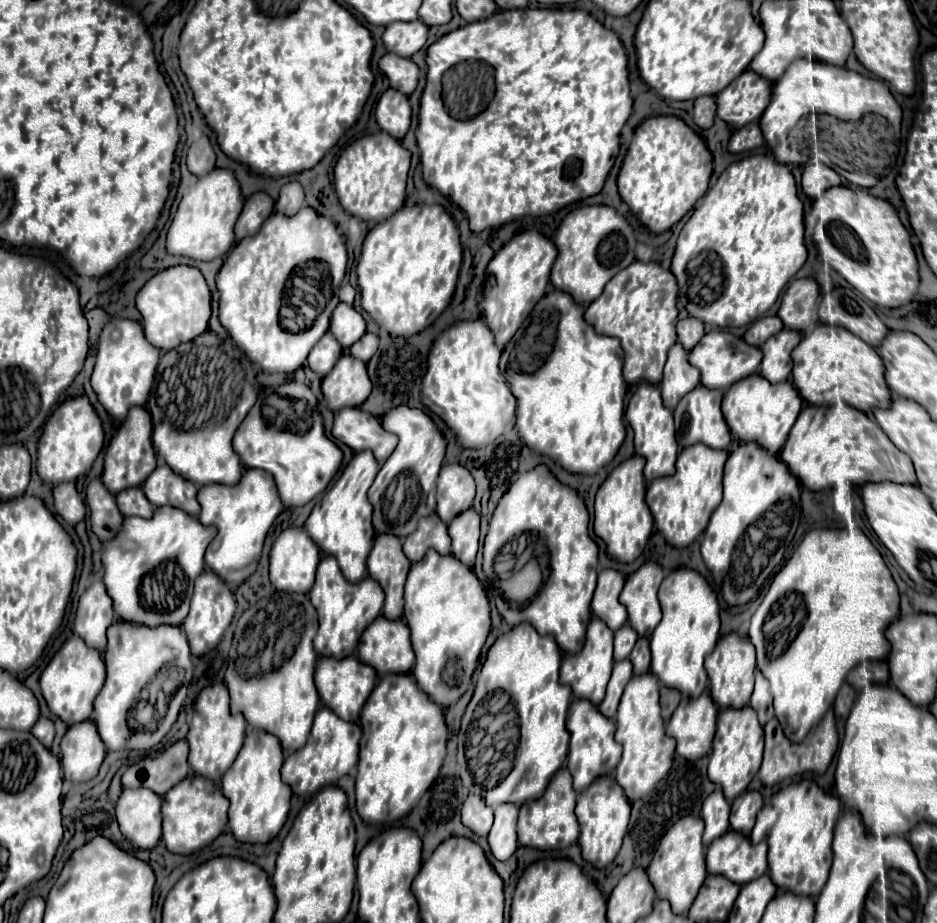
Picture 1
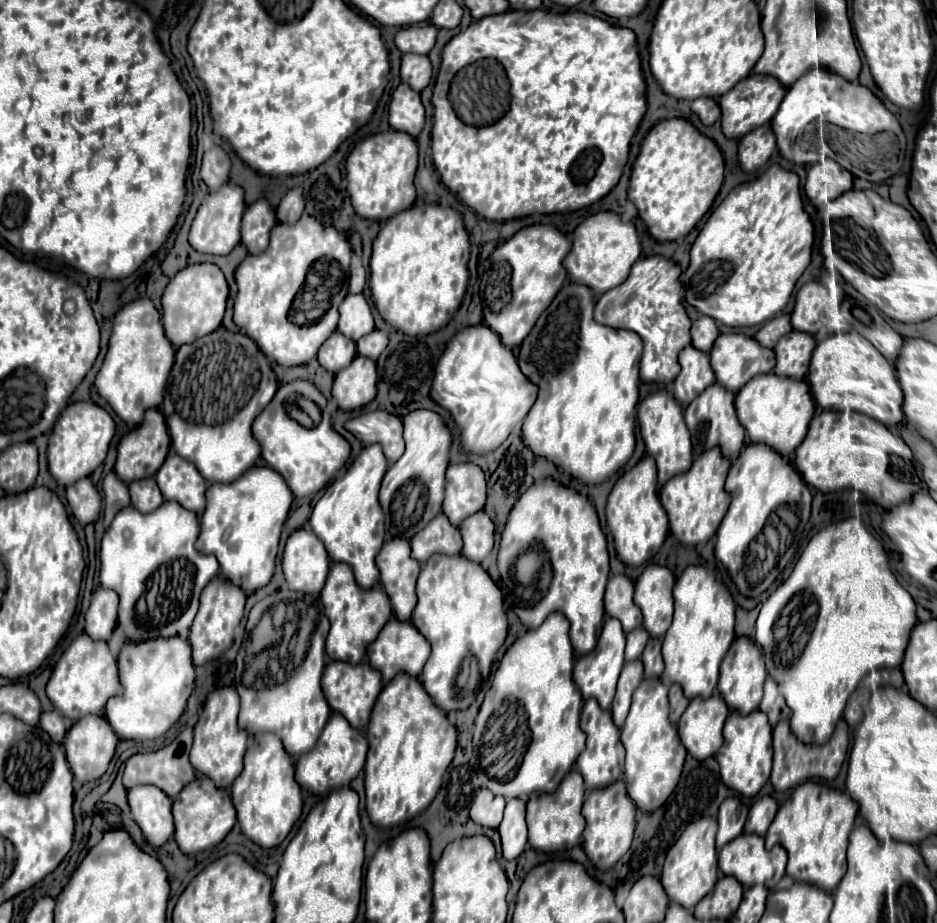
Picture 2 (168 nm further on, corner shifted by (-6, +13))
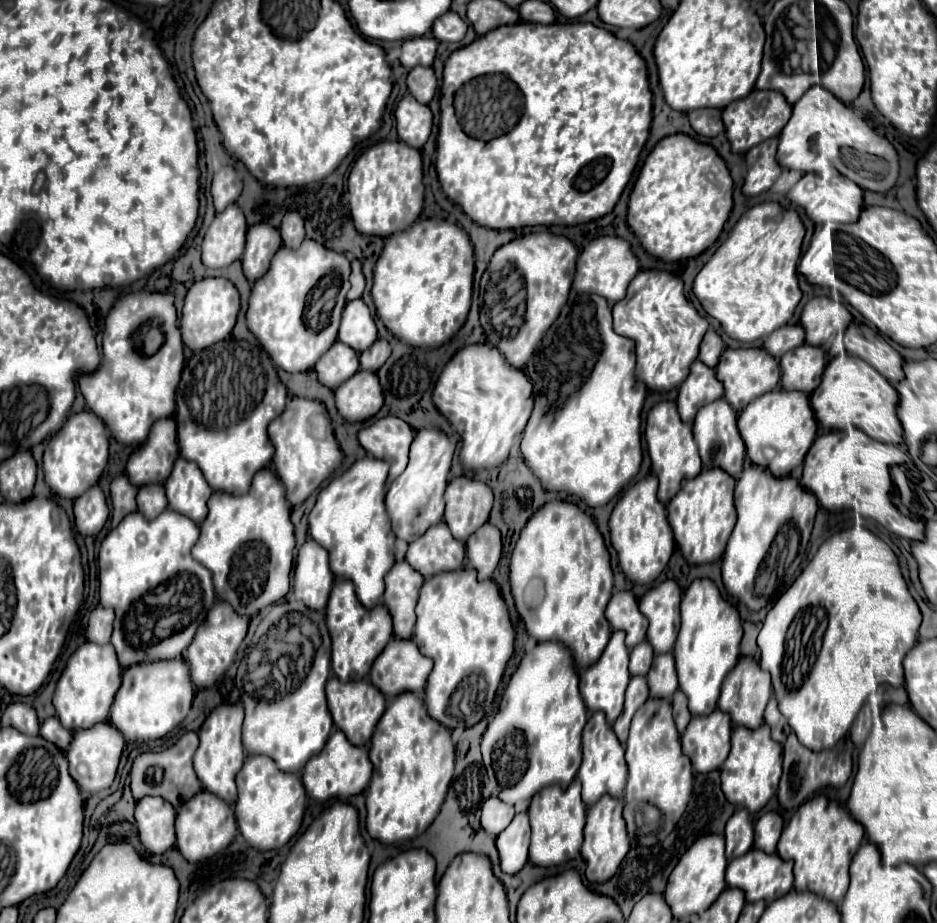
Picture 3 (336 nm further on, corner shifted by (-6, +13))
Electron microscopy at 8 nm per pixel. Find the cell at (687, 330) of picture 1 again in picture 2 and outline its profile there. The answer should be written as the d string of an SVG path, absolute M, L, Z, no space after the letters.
M700 317L698 321L694 321L690 333L692 333L692 345L702 353L710 353L716 337L720 335L714 319L710 317Z

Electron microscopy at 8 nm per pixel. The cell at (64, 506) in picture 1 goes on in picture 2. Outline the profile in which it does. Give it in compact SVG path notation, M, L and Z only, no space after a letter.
M82 479L82 481L76 481L74 485L70 485L66 489L66 499L68 499L68 505L70 505L74 517L82 525L94 523L98 519L100 509L102 509L102 497L90 479Z

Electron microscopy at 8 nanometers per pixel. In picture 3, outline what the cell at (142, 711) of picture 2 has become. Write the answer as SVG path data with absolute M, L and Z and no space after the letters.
M184 659L130 665L130 669L122 669L122 687L114 697L110 723L126 737L126 741L158 739L168 735L188 715L192 697L194 685Z

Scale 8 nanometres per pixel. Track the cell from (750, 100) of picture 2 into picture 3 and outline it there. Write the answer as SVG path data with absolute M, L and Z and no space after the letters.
M754 89L744 99L732 101L726 109L722 109L722 121L726 125L726 137L732 145L734 153L746 153L750 147L758 145L764 139L780 135L782 127L790 119L790 103L778 91L760 91Z

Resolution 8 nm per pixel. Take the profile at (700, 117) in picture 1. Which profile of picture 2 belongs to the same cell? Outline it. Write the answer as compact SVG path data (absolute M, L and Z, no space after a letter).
M700 97L698 101L692 101L692 111L704 125L714 125L720 119L720 105L716 99L710 97Z

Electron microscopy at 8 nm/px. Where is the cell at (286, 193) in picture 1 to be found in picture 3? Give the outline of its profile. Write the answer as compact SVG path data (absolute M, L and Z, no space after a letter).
M288 211L282 219L280 225L280 235L282 235L282 243L290 249L296 249L302 239L304 239L304 221L296 211Z

